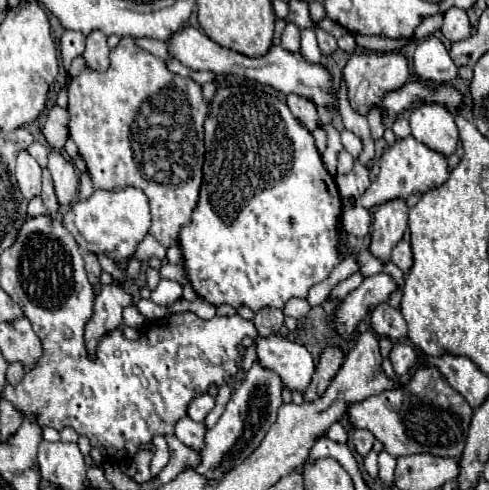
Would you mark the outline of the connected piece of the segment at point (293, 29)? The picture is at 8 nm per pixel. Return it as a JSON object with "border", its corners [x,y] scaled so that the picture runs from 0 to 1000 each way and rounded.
{"border":[[[589,47],[577,67],[577,100],[593,104],[593,108],[613,104],[613,59],[601,47]]]}

